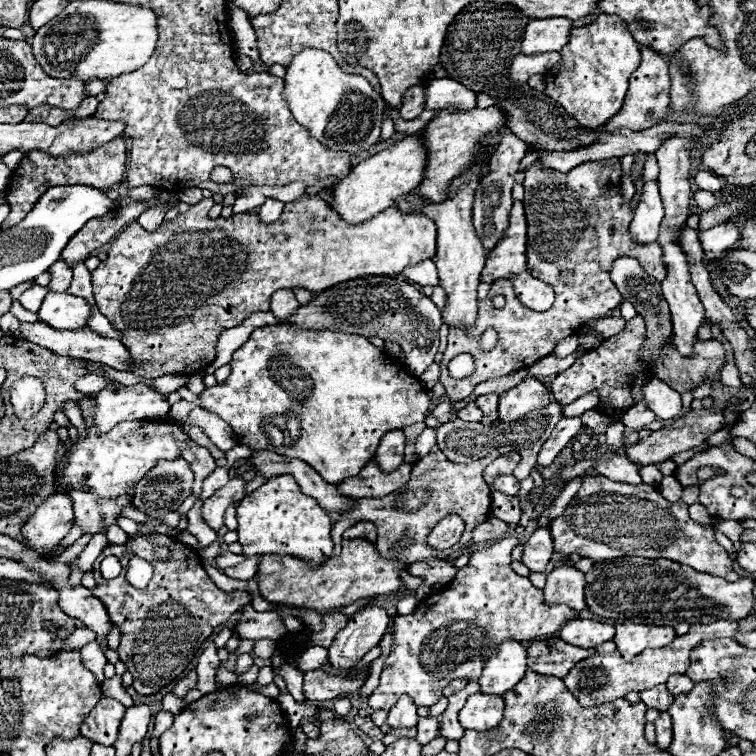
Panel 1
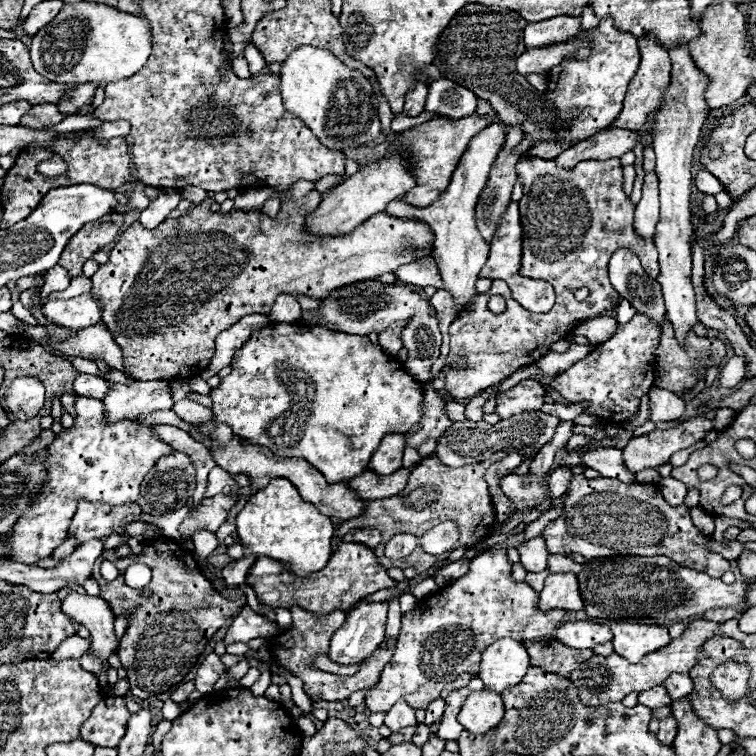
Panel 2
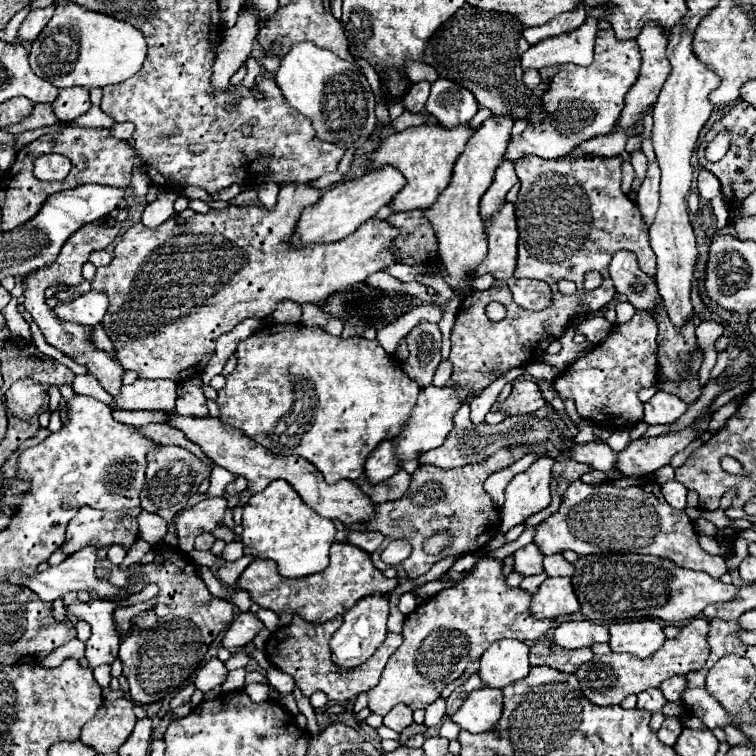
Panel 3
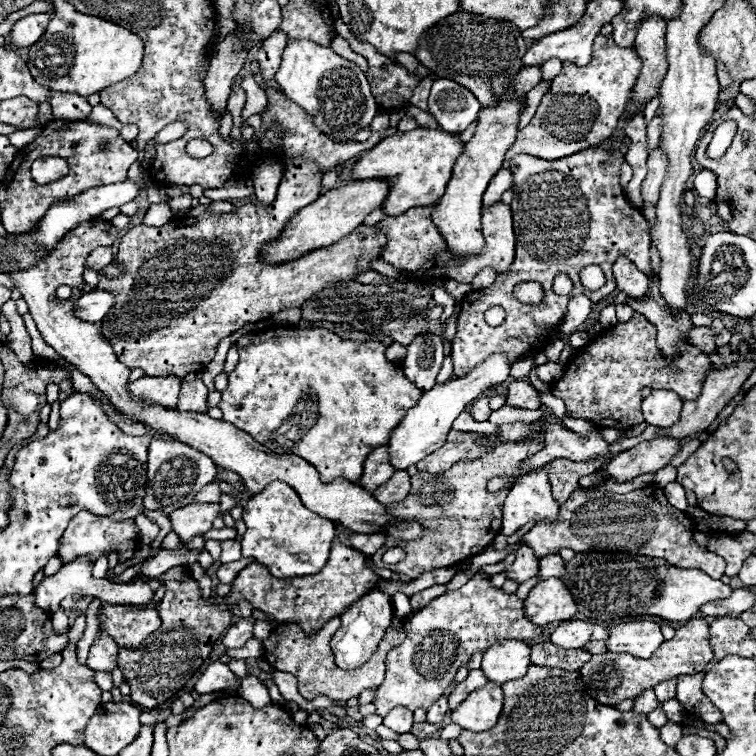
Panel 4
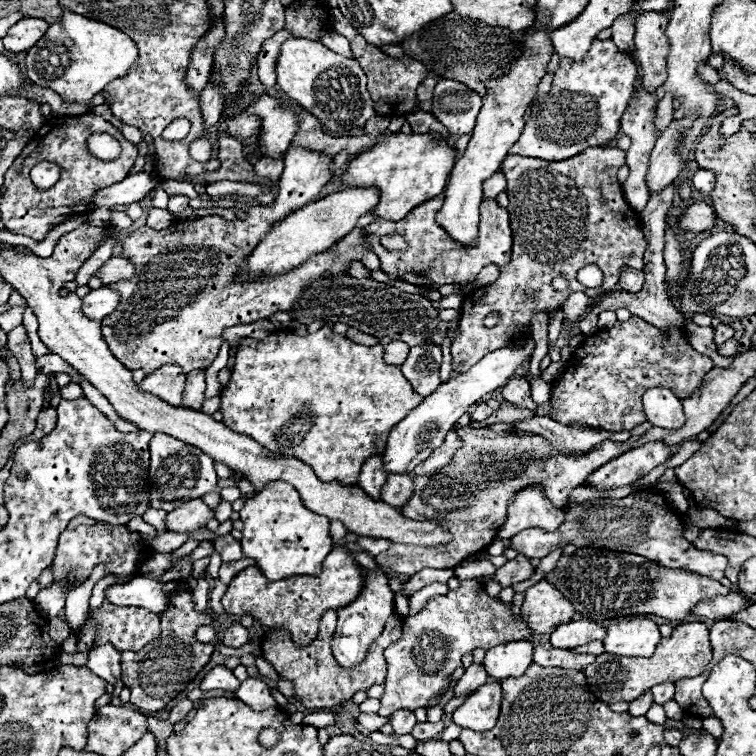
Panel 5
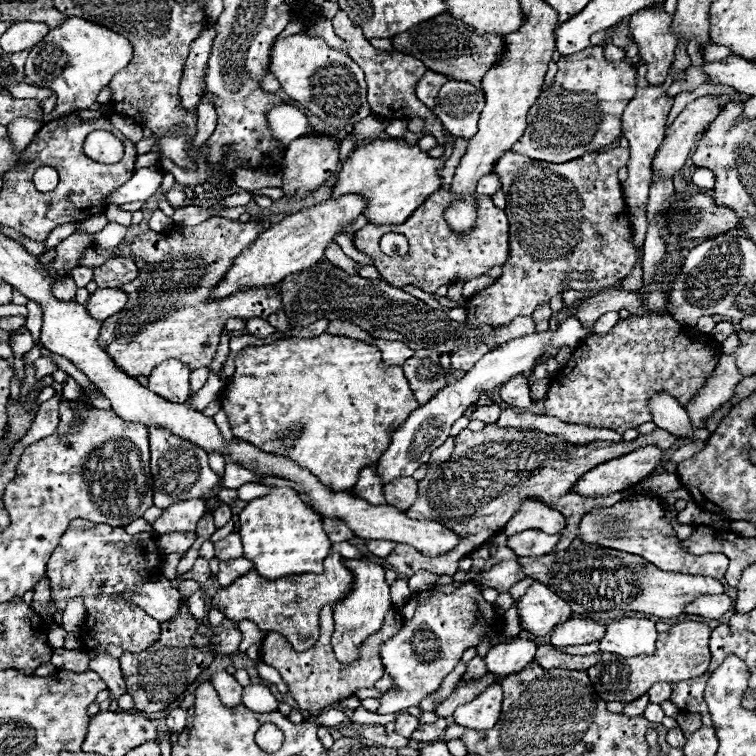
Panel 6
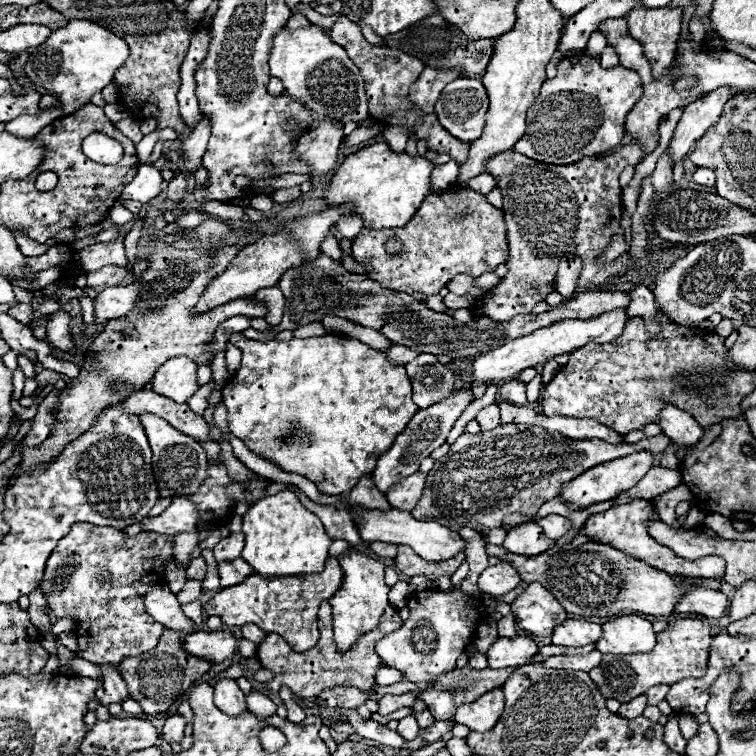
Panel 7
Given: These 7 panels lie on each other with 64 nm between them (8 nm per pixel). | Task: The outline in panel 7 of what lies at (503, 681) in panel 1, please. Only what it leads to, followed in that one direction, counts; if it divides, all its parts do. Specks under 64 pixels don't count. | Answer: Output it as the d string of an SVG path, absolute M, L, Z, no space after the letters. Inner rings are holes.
M526 636L498 638L486 652L488 668L492 668L492 670L520 668L520 666L528 664L536 654L538 654L536 642Z

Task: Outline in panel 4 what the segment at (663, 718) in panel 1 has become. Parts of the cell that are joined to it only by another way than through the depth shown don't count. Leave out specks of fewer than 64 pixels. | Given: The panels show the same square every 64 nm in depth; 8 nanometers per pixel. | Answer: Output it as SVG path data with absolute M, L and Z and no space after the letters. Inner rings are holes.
M668 720L662 728L660 728L660 738L664 744L668 746L676 746L676 742L682 738L682 726L678 722Z

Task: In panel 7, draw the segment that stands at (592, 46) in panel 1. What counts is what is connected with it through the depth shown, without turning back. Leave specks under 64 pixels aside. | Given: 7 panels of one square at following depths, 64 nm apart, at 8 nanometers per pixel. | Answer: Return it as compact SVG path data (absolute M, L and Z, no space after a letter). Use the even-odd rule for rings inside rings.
M576 54L558 62L558 74L542 84L540 96L528 108L526 132L514 150L546 164L572 164L584 156L598 156L624 138L626 114L642 96L634 70L624 66L602 68L600 56Z

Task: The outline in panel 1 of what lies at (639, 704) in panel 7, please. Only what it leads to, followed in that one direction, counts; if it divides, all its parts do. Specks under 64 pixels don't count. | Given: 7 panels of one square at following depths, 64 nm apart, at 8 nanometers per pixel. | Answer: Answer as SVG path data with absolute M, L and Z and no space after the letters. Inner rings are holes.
M654 686L654 688L650 688L650 690L640 692L640 700L642 700L648 708L656 708L656 710L664 712L664 710L670 708L674 696L666 690L666 686Z

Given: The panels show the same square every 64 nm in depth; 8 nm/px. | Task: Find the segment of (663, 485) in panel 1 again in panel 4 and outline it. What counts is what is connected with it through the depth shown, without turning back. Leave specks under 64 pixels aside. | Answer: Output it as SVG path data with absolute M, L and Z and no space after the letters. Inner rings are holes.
M672 482L672 484L666 484L664 486L664 494L668 498L668 502L678 508L678 510L686 510L688 504L686 504L686 494L684 494L684 488L678 484L678 482Z

